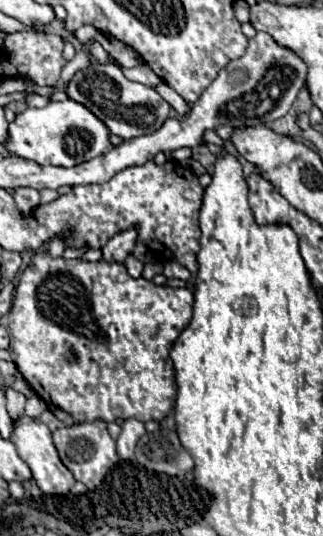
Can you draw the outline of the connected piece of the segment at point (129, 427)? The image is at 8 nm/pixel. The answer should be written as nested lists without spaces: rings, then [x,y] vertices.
[[[127,419],[123,423],[123,431],[121,435],[117,437],[117,453],[121,459],[129,461],[133,459],[133,451],[135,451],[135,445],[139,441],[139,437],[145,433],[145,425],[137,419]]]

